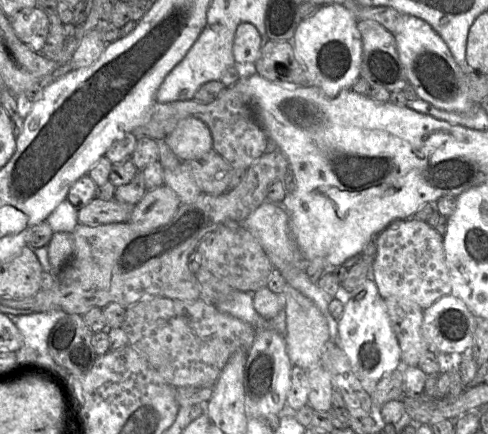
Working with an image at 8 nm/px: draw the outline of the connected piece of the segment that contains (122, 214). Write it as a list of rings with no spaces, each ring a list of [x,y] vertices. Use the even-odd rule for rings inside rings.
[[[94,198],[78,210],[78,224],[100,226],[128,222],[134,206],[119,202],[115,198],[104,201]]]

